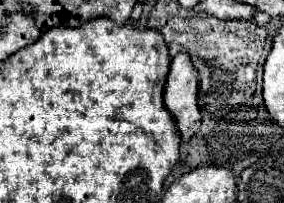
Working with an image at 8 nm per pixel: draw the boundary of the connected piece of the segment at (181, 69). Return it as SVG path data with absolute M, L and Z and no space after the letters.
M177 55L171 61L171 69L165 81L163 103L177 123L181 141L189 141L201 125L201 113L197 107L199 73L191 65L187 55Z

